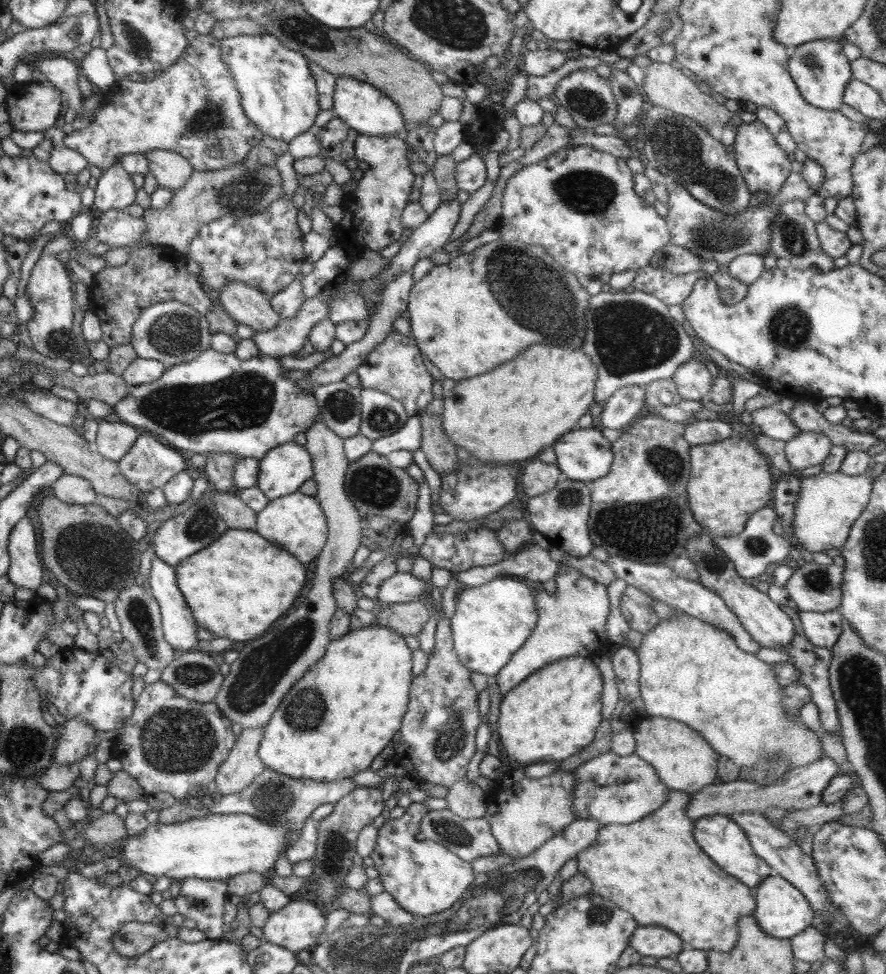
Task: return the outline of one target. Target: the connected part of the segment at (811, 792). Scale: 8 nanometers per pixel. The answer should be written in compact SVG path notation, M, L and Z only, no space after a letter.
M822 755L810 764L786 771L775 780L775 783L763 787L747 780L736 779L725 783L717 781L715 784L699 788L691 794L686 812L688 818L695 821L701 816L712 816L714 814L726 815L733 812L762 813L765 808L771 806L809 809L818 806L822 802L823 788L836 775L838 775L838 765L831 758Z

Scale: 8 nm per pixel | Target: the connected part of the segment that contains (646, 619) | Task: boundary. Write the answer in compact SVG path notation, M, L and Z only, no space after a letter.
M632 584L626 585L621 598L620 611L632 632L647 633L661 621L652 610L653 599Z

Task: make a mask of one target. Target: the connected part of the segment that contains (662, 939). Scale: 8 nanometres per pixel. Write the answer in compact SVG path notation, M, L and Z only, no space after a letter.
M638 926L630 937L630 946L642 957L675 958L686 947L682 940L666 928L642 928Z

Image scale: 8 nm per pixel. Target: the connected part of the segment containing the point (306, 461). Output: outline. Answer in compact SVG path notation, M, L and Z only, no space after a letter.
M292 441L269 450L259 461L259 468L256 487L269 500L299 491L314 476L310 453Z

